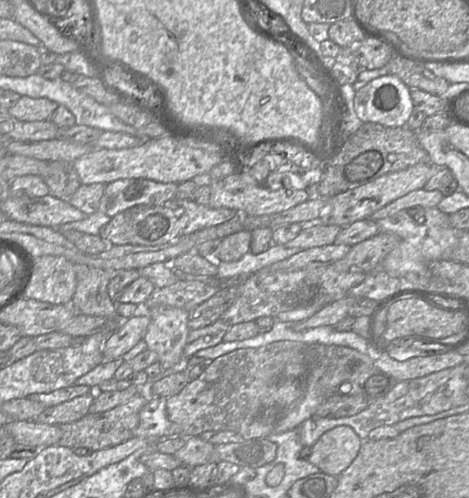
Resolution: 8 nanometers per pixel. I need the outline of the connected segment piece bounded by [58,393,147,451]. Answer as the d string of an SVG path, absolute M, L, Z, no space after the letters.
M137 393L126 403L111 410L94 414L88 413L75 422L58 425L62 431L58 445L70 448L85 447L90 451L96 451L126 442L133 437L134 429L139 423L139 412L146 403L147 400Z

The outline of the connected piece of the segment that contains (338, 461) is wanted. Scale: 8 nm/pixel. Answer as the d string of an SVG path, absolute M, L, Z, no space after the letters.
M337 426L321 435L311 447L308 461L321 472L338 477L356 458L363 441L348 426Z

